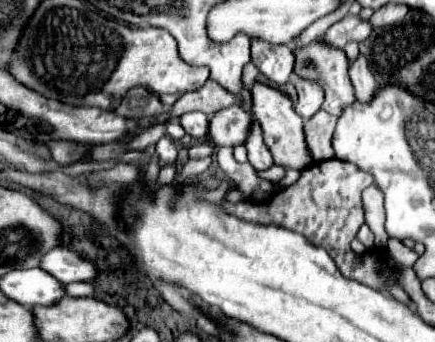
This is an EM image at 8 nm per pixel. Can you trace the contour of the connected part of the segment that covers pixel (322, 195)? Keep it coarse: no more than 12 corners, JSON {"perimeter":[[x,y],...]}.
{"perimeter":[[328,159],[266,203],[226,211],[322,247],[348,279],[394,283],[350,249],[372,175]]}

